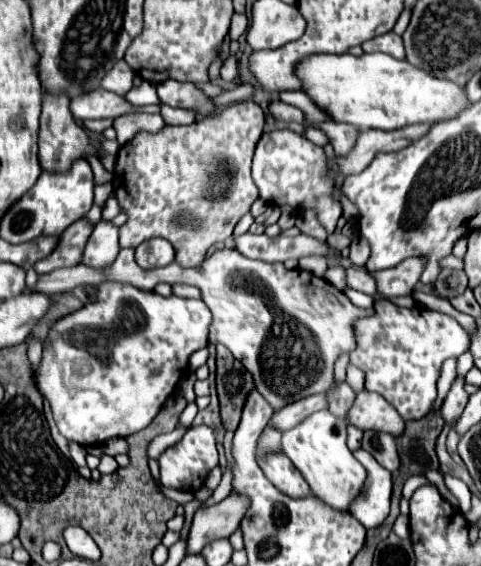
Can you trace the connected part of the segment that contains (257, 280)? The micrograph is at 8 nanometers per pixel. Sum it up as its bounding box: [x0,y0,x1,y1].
[23,249,371,409]

